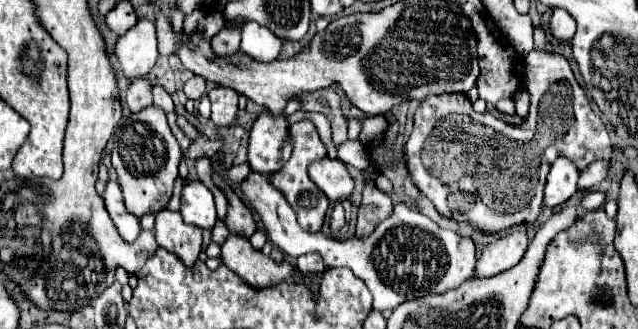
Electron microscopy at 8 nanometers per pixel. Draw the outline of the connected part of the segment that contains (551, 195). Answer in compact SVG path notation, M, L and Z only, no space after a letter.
M558 157L548 173L544 189L544 205L558 207L566 203L578 191L576 183L578 183L578 169L574 167L574 163L564 157Z

